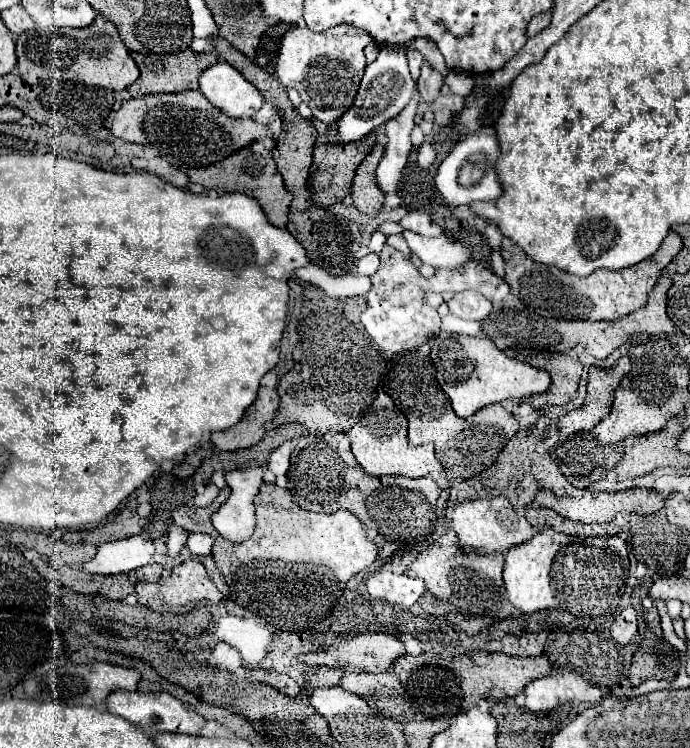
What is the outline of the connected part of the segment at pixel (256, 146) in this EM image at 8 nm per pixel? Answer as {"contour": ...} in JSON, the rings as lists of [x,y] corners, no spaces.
{"contour":[[[262,139],[256,143],[250,143],[248,147],[242,147],[242,159],[240,159],[240,155],[236,155],[236,157],[230,155],[224,161],[218,161],[214,165],[188,169],[188,177],[192,183],[200,183],[206,189],[218,191],[218,195],[248,193],[248,197],[252,197],[260,203],[268,221],[288,221],[288,205],[292,201],[292,195],[286,191],[282,175],[276,171],[272,153],[270,153],[270,149],[264,147]]]}

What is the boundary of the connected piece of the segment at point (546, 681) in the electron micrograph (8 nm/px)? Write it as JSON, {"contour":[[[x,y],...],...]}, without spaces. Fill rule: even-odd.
{"contour":[[[574,671],[566,673],[550,673],[542,679],[536,679],[524,687],[526,709],[532,713],[552,711],[558,705],[596,705],[604,699],[604,691],[594,683],[586,681],[582,675]]]}

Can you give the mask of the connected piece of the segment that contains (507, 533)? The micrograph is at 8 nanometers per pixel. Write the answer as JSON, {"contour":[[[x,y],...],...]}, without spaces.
{"contour":[[[504,495],[492,497],[492,499],[472,499],[458,503],[452,511],[452,525],[450,525],[456,535],[460,545],[466,551],[474,553],[494,553],[494,551],[506,551],[512,545],[520,545],[536,535],[536,529],[524,519],[524,513],[514,507]]]}

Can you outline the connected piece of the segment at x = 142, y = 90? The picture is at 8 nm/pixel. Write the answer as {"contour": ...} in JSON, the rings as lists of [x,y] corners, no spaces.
{"contour":[[[190,49],[176,51],[176,55],[130,55],[130,57],[136,61],[140,69],[140,77],[136,79],[136,83],[128,87],[128,93],[132,97],[142,97],[150,93],[182,93],[186,89],[198,89],[200,73],[218,61],[214,53],[194,53]]]}

